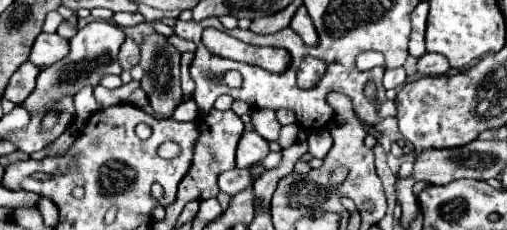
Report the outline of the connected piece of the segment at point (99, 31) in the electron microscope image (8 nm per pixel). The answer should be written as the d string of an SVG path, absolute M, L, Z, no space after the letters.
M96 20L90 22L88 26L84 26L82 30L78 30L78 38L74 36L70 40L70 54L58 62L52 64L50 68L44 68L38 76L38 84L34 88L34 92L26 98L24 106L28 108L30 114L38 112L38 108L42 108L42 104L46 104L46 100L58 100L58 96L74 96L78 90L82 90L86 84L98 86L100 76L102 74L116 74L116 62L118 62L118 50L124 42L124 32L104 20Z

